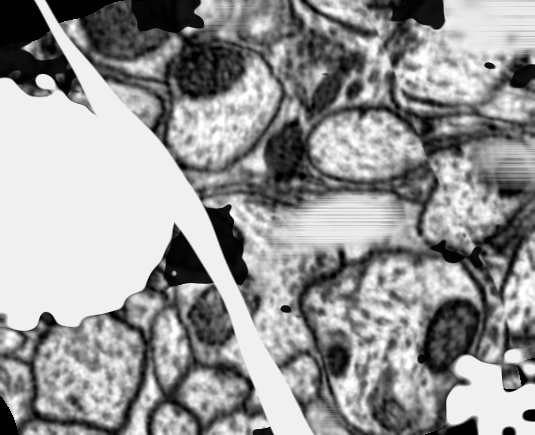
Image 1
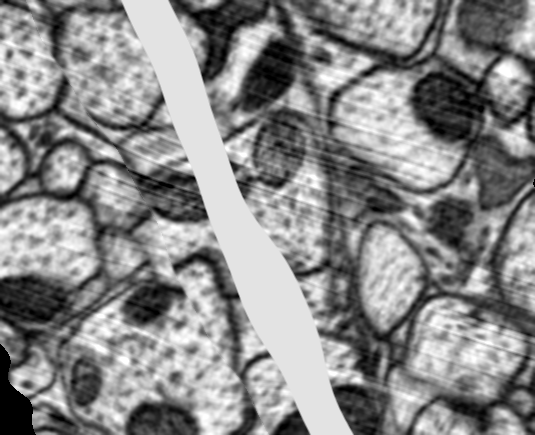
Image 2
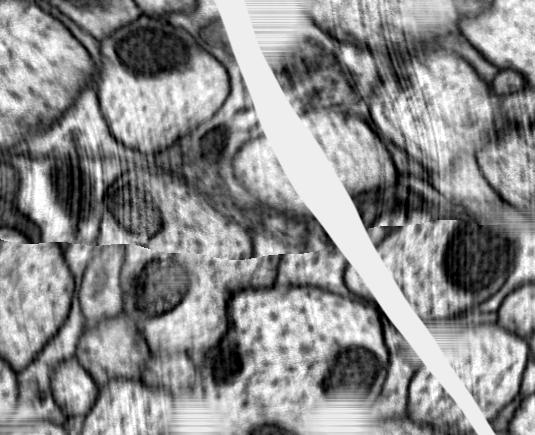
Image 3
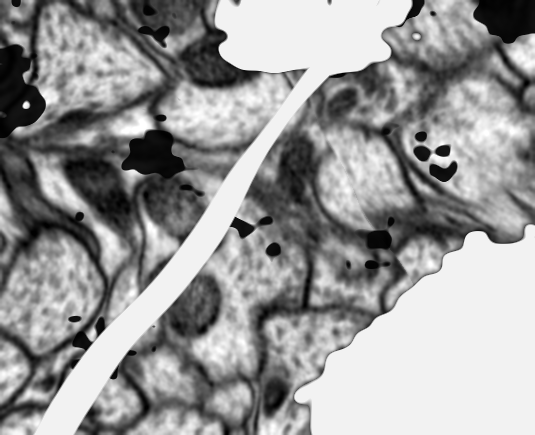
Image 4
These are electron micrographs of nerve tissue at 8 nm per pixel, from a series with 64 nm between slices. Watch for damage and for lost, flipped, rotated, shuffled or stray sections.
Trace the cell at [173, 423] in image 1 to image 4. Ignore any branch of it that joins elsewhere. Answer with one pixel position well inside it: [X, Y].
[116, 400]

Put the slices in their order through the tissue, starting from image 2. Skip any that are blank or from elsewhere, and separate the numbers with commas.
2, 3, 4, 1

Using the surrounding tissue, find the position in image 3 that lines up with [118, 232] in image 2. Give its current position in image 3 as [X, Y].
[145, 362]

